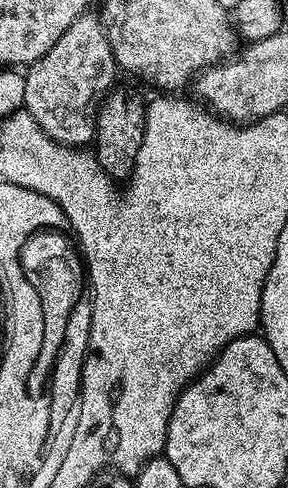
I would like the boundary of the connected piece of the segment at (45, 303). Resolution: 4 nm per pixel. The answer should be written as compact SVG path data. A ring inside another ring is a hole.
M33 231L28 232L23 242L20 242L17 250L17 267L19 267L20 276L30 285L32 292L36 292L41 309L45 313L45 324L43 327L43 337L41 338L41 351L34 353L34 361L32 361L32 370L30 371L29 383L35 385L37 381L46 382L52 368L49 362L53 360L62 343L65 335L65 327L67 313L73 307L78 299L81 286L76 281L35 281L35 277L31 277L31 273L27 273L27 265L35 265L35 257L43 257L43 261L55 261L55 253L63 253L63 249L55 249L55 241L59 241L59 237L66 237L63 231Z

